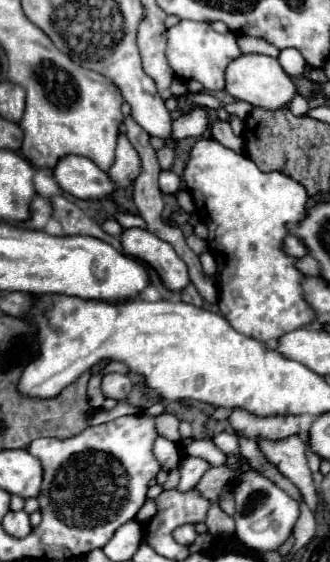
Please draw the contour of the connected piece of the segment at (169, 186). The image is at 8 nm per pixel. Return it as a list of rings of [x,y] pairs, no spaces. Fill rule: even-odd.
[[[161,171],[161,175],[159,175],[159,189],[161,189],[163,193],[173,195],[173,193],[179,191],[179,187],[181,187],[181,179],[179,179],[175,173],[171,173],[171,171]]]

